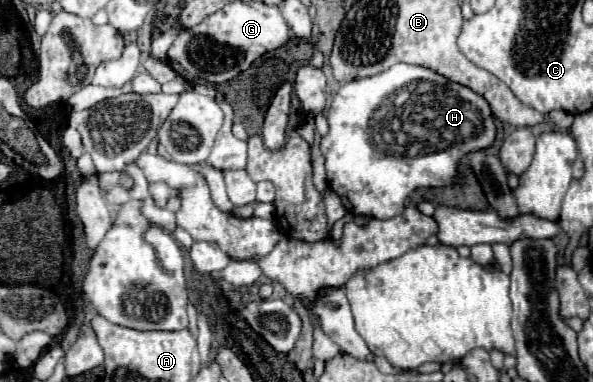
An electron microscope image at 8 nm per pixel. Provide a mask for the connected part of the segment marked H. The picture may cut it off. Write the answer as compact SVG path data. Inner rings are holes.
M395 64L391 66L389 70L381 72L381 74L375 74L375 76L369 76L369 78L357 78L357 80L351 80L347 84L343 84L339 88L339 92L335 94L333 102L331 102L331 108L329 108L329 114L327 114L327 122L329 122L329 132L321 138L321 154L325 156L325 172L327 172L327 184L329 188L341 198L343 206L347 208L347 212L351 214L361 214L361 216L369 216L369 218L379 218L379 220L387 220L387 218L393 218L393 216L399 216L403 214L405 210L405 198L415 190L415 188L429 188L429 186L447 186L455 180L455 172L457 172L457 164L459 160L467 154L467 150L479 150L479 148L487 148L493 138L495 138L495 122L493 122L493 114L489 110L489 104L483 96L479 96L477 92L457 84L457 82L451 82L449 78L425 68L425 66L417 66L417 64ZM381 120L385 122L387 126L387 120L395 120L397 122L397 138L383 138L379 132L381 132Z

